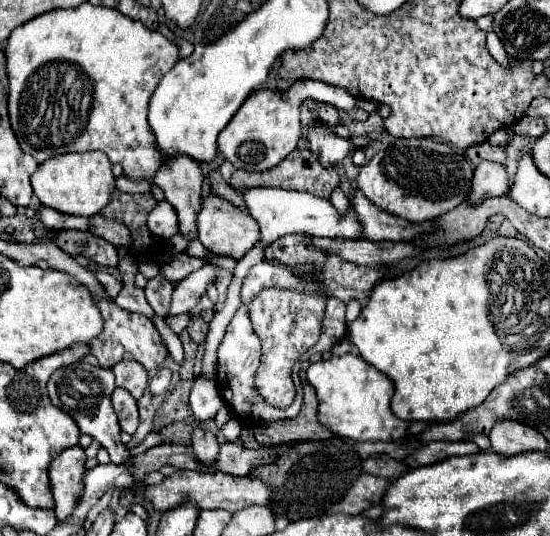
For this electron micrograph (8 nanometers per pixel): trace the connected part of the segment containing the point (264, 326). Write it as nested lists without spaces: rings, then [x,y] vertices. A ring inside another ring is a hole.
[[[265,289],[257,299],[253,299],[253,303],[249,305],[249,313],[253,329],[263,343],[263,357],[255,375],[255,387],[267,403],[285,409],[295,399],[295,383],[291,377],[293,365],[319,339],[323,321],[323,299],[285,289]]]

